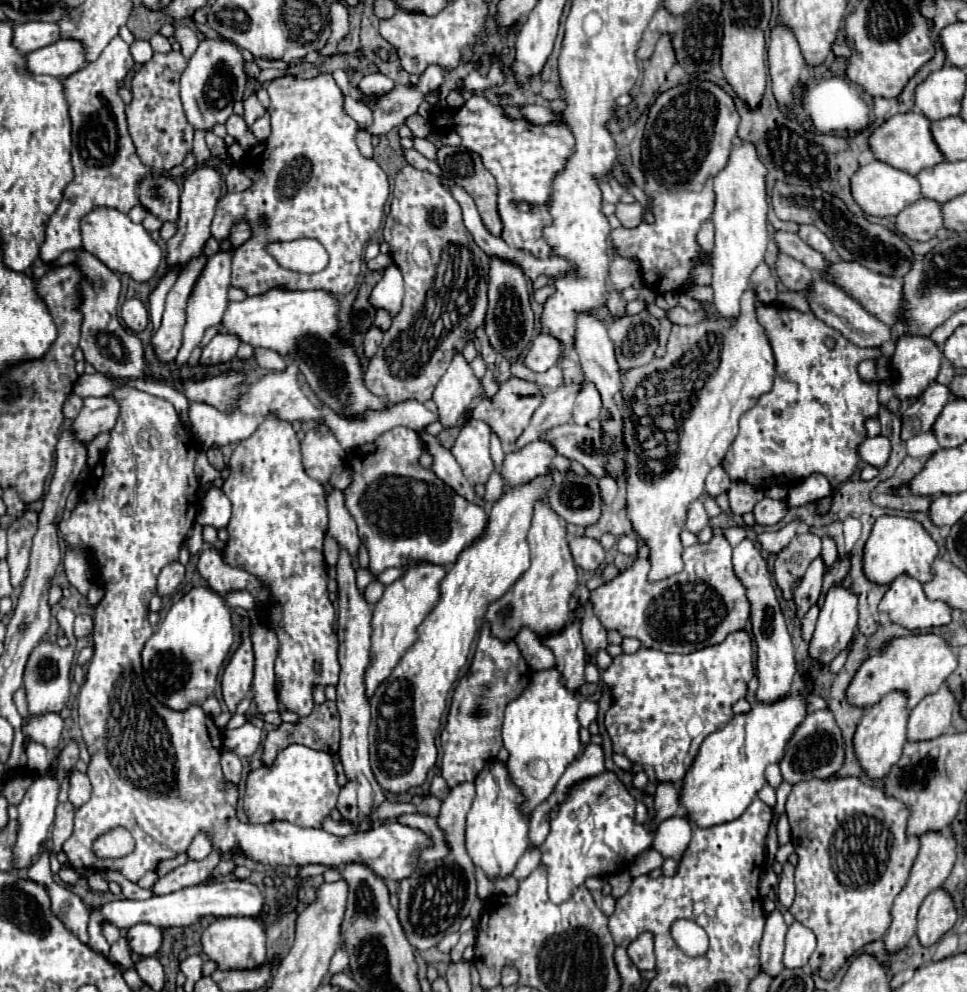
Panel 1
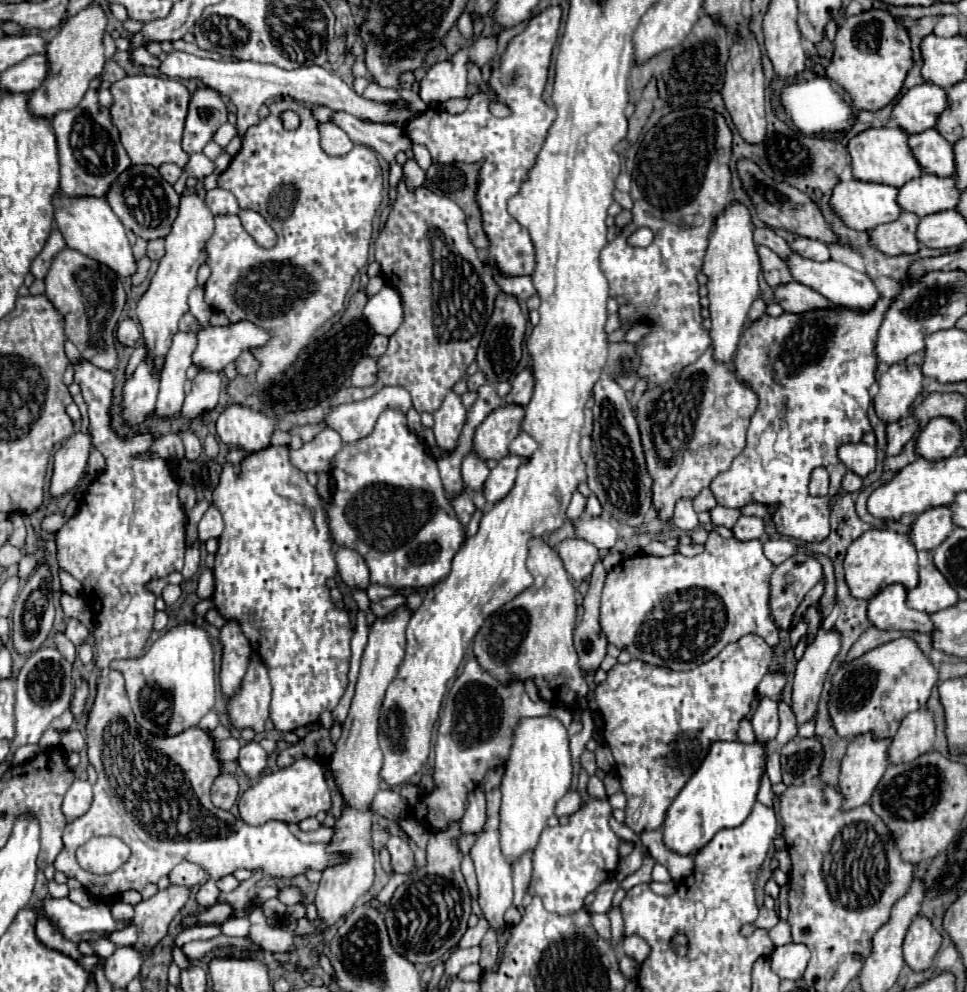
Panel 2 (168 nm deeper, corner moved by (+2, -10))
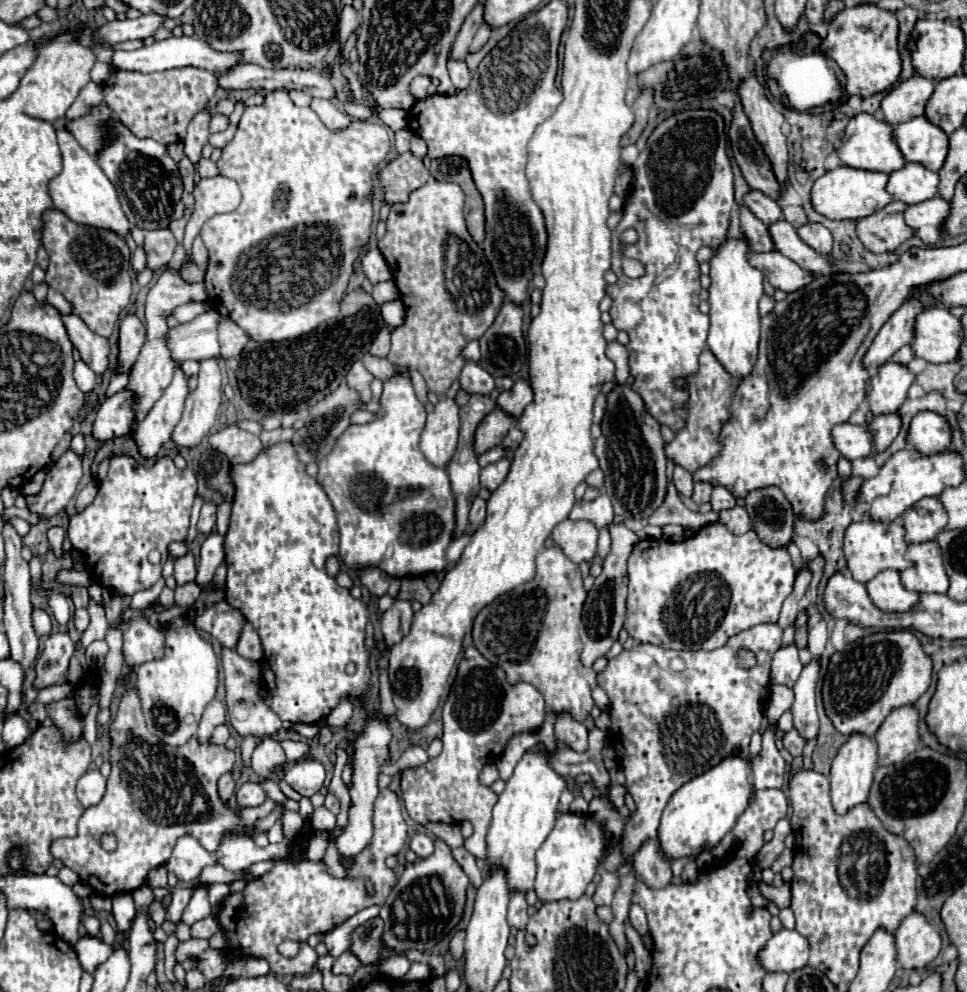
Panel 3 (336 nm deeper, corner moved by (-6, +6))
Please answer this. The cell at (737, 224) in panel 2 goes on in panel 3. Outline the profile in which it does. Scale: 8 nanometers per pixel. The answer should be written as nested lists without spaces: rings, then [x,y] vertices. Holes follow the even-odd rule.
[[[727,238],[711,260],[711,288],[709,288],[709,336],[707,348],[723,364],[723,368],[737,380],[751,374],[757,360],[759,342],[759,300],[763,296],[763,274],[747,262],[749,246],[743,238]]]

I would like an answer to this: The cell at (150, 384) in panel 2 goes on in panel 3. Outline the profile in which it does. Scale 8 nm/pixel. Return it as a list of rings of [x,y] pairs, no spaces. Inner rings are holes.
[[[121,390],[113,398],[105,400],[97,410],[97,418],[93,424],[93,438],[99,442],[107,442],[119,436],[127,436],[133,422],[133,408],[131,408],[131,394]]]

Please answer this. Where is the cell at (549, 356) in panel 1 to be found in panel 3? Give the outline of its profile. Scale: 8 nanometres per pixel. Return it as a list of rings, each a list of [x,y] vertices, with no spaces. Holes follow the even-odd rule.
[[[517,380],[511,390],[503,390],[497,398],[497,408],[501,408],[511,418],[519,418],[525,406],[533,400],[533,390],[527,380]]]

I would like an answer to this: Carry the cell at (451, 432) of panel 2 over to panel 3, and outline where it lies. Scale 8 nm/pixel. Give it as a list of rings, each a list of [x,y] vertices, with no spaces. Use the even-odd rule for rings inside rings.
[[[441,398],[431,414],[427,414],[427,424],[421,434],[421,452],[425,458],[437,466],[447,468],[453,452],[457,448],[459,436],[459,406],[451,398]]]

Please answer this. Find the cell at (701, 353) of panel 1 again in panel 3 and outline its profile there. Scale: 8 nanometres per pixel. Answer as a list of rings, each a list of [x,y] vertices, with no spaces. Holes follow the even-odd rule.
[[[703,350],[703,354],[699,356],[699,372],[687,380],[677,380],[677,384],[685,384],[689,388],[689,418],[687,426],[675,434],[675,440],[671,444],[665,446],[665,454],[685,470],[695,472],[697,468],[709,464],[721,450],[717,438],[721,426],[729,420],[727,402],[733,396],[735,380],[725,372],[725,368],[717,362],[717,358],[709,350]]]

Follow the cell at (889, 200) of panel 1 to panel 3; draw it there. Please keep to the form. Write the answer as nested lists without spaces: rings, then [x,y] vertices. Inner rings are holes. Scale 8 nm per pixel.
[[[837,166],[815,180],[811,188],[811,204],[821,216],[829,220],[861,220],[881,210],[893,200],[889,192],[885,190],[885,184],[887,184],[887,174],[883,172],[869,172],[869,170],[849,168],[849,166]]]

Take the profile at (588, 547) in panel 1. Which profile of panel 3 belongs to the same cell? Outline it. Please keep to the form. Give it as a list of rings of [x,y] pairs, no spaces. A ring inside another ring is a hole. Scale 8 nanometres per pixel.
[[[563,520],[553,530],[551,538],[565,552],[565,556],[569,560],[579,564],[583,560],[587,560],[587,562],[593,560],[593,556],[597,552],[599,530],[589,520],[577,520],[577,522]]]

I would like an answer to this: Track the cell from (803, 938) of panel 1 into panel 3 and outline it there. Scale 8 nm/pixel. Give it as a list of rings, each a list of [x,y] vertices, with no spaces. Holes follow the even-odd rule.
[[[779,930],[757,954],[767,972],[795,972],[807,964],[809,942],[797,930]]]

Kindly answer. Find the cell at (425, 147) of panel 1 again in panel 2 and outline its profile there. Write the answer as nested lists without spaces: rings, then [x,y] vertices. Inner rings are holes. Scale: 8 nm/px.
[[[407,160],[403,164],[403,176],[411,188],[417,188],[425,182],[425,172],[419,168],[419,164],[415,160]]]

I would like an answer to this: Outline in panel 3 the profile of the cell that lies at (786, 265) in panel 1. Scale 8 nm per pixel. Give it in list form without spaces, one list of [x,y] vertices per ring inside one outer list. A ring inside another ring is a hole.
[[[739,206],[739,230],[741,230],[741,236],[745,236],[745,242],[749,244],[751,250],[755,252],[775,250],[773,240],[767,232],[767,226],[761,220],[757,220],[745,206]]]

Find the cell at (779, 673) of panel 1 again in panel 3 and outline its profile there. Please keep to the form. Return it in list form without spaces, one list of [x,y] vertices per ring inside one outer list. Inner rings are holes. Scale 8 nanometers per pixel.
[[[769,726],[763,734],[763,750],[753,760],[753,782],[757,790],[765,788],[781,788],[783,776],[785,776],[785,760],[781,758],[777,746],[775,746],[775,732],[777,726]]]

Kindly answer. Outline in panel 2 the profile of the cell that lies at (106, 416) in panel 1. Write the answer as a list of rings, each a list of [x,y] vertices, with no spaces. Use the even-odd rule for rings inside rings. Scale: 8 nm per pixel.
[[[77,430],[69,436],[63,446],[55,452],[53,460],[53,478],[51,478],[51,496],[61,496],[77,486],[79,478],[87,468],[87,458],[93,450],[91,432]]]

